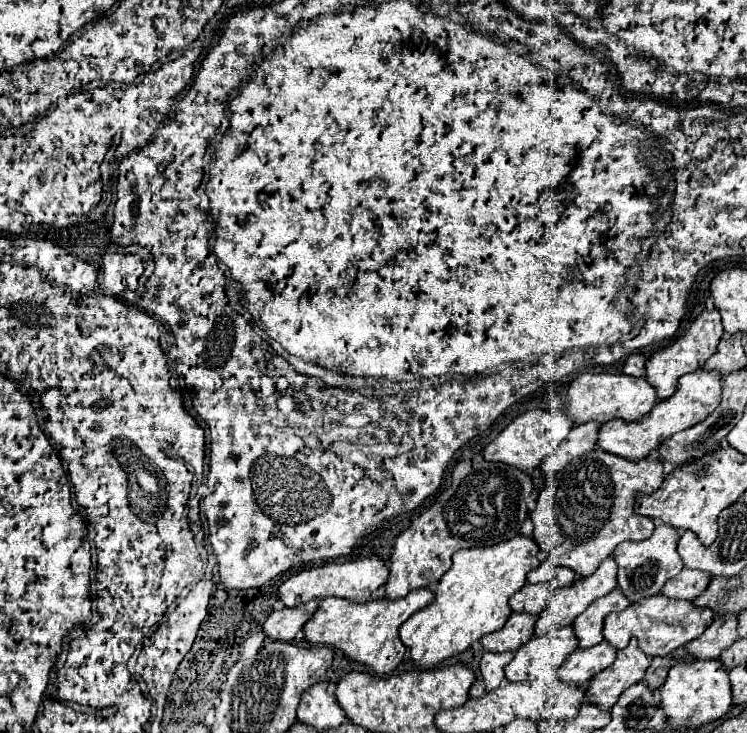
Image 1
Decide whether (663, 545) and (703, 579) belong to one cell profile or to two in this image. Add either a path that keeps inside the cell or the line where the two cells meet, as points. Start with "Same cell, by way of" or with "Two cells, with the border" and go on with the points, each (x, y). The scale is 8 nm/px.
Two cells, with the border (661, 593), (665, 582), (677, 576), (684, 567)

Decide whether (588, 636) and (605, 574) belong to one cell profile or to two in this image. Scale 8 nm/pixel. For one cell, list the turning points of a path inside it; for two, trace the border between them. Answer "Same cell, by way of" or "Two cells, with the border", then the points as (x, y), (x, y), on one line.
Two cells, with the border (572, 626), (575, 618), (585, 613), (585, 610), (588, 610), (588, 607), (593, 602), (596, 602), (599, 598), (604, 598), (617, 587)

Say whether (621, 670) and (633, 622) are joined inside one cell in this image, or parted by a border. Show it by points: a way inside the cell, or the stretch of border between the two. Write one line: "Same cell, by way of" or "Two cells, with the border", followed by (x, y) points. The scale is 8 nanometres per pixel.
Two cells, with the border (618, 651), (622, 650), (623, 648), (626, 648), (629, 645), (629, 642), (635, 637), (638, 640), (638, 647), (648, 657), (651, 658)

